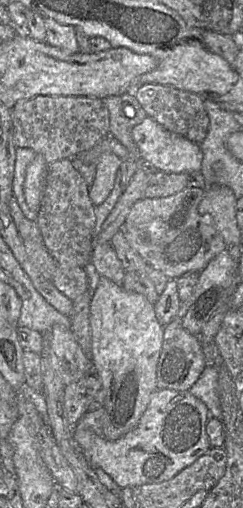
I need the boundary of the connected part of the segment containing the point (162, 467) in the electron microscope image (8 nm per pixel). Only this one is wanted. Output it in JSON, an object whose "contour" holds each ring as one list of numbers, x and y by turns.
{"contour":[[157,388,151,394,147,409,137,426,119,439,109,441,90,430,77,427,74,427,73,435,90,465,93,468,101,468,119,488,124,488,169,480,206,453,212,447,206,432,206,424,209,418,210,411,207,406,189,391]]}

